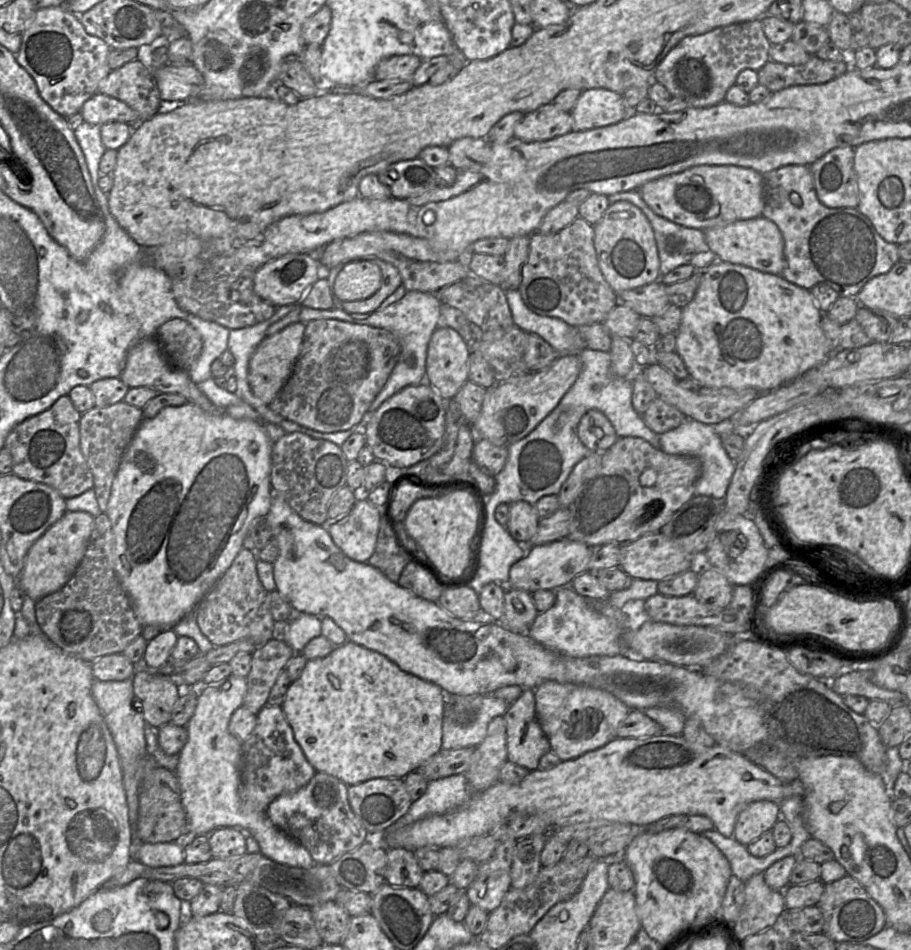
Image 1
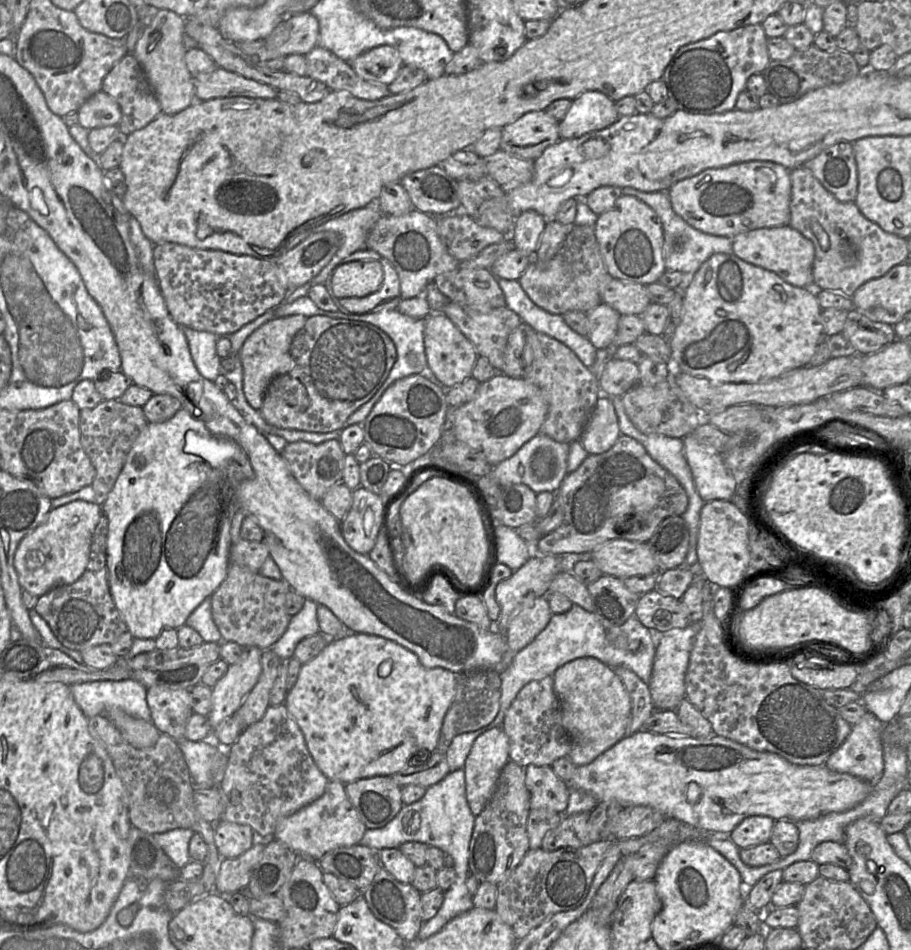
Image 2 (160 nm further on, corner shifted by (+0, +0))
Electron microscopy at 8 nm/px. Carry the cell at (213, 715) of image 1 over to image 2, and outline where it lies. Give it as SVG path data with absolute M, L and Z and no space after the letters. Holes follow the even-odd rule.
M258 647L245 648L244 659L229 665L226 673L212 687L212 707L207 715L212 733L226 718L232 716L256 685L261 674L261 655Z

